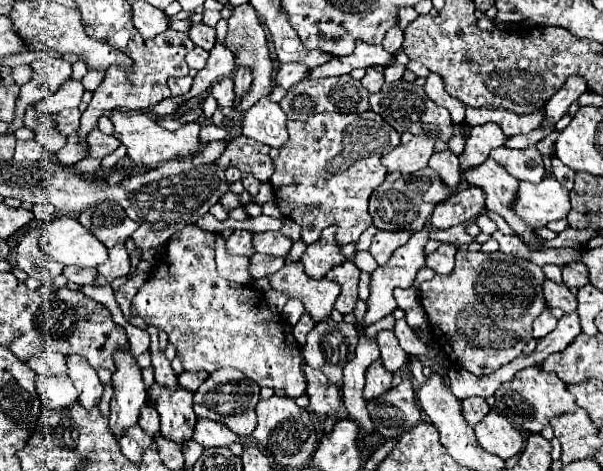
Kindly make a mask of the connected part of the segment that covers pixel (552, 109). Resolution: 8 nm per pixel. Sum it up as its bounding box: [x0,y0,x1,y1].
[540,77,586,127]

